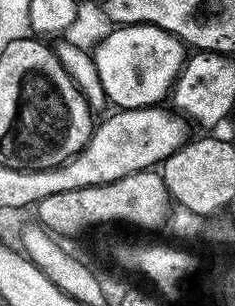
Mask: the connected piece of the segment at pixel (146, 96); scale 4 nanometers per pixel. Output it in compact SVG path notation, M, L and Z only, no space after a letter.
M129 24L115 27L92 50L105 99L120 110L153 107L165 94L167 97L185 56L186 48L182 41L155 24Z

